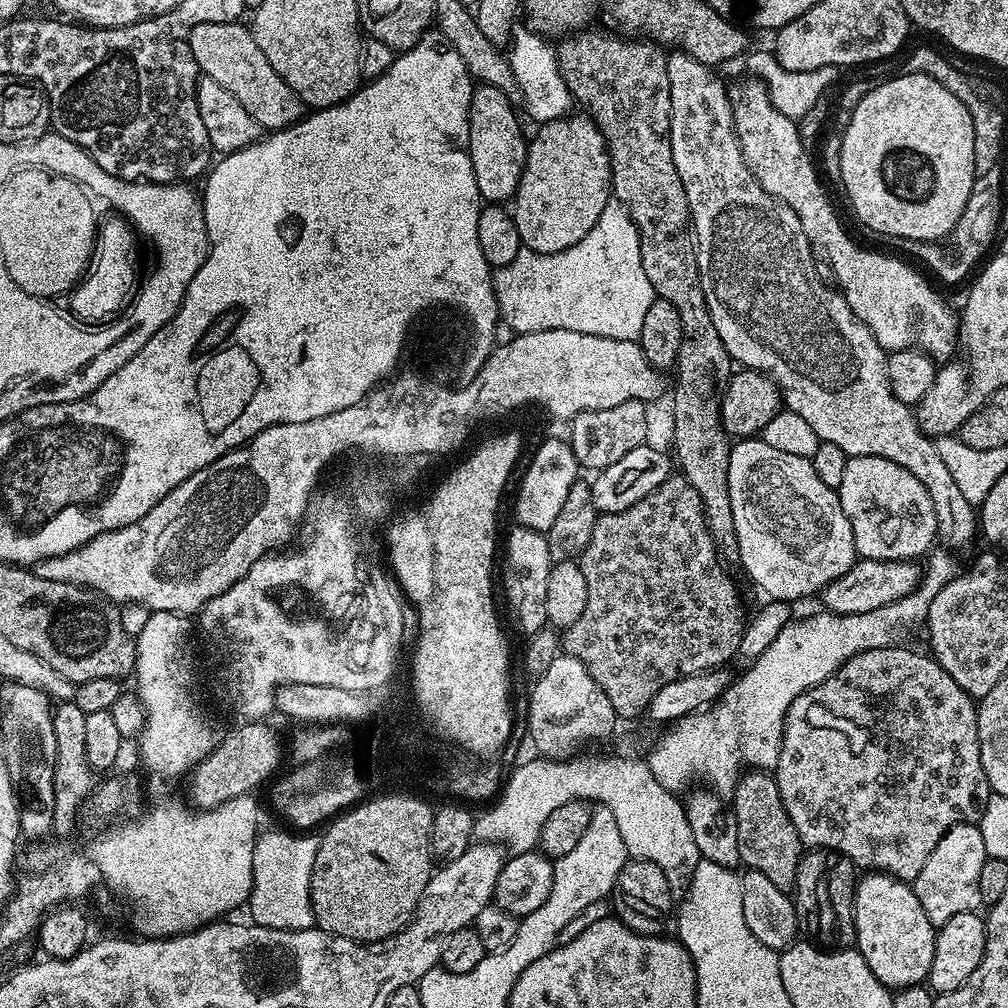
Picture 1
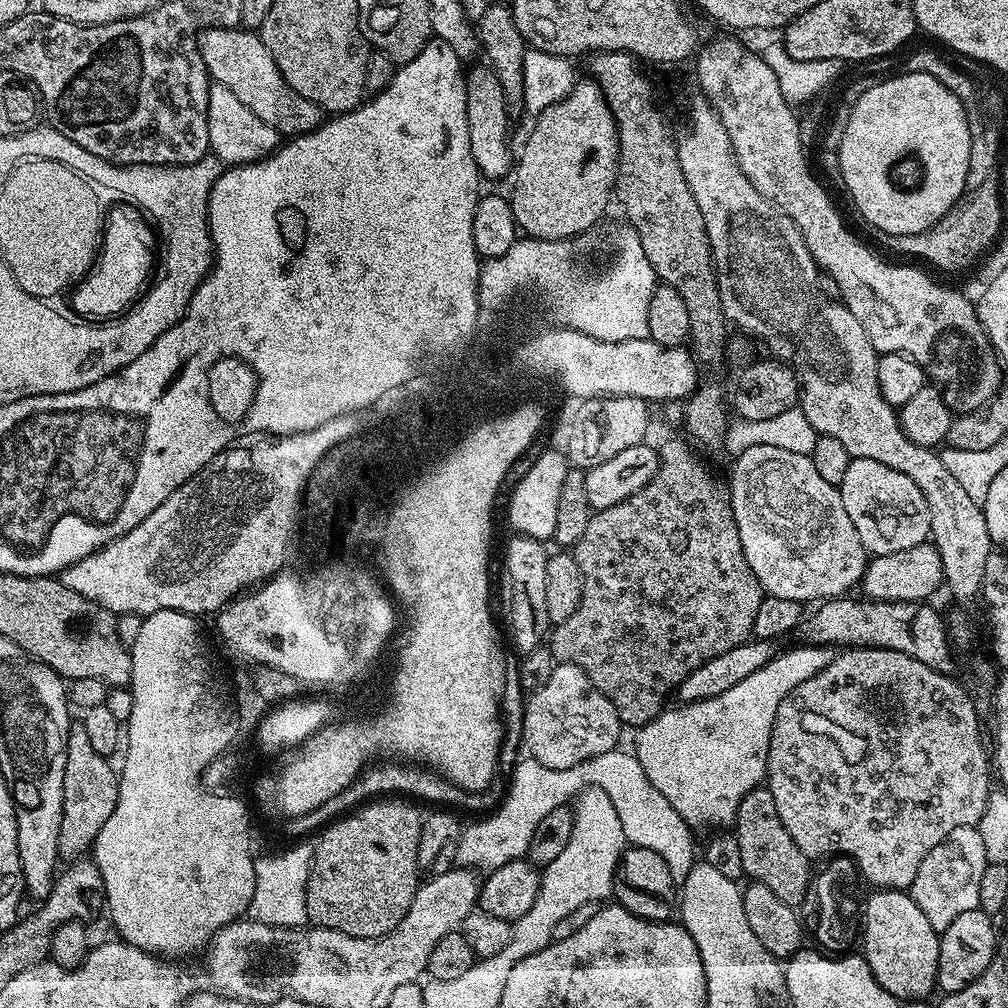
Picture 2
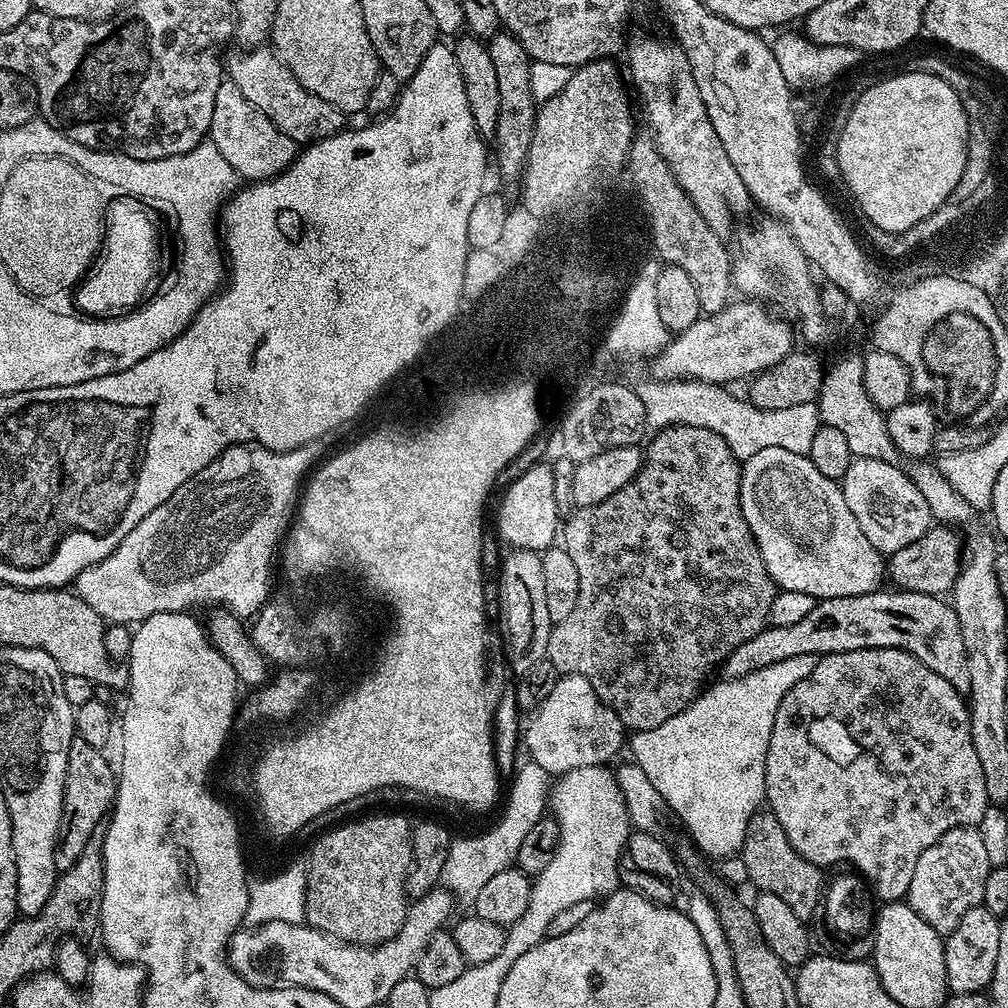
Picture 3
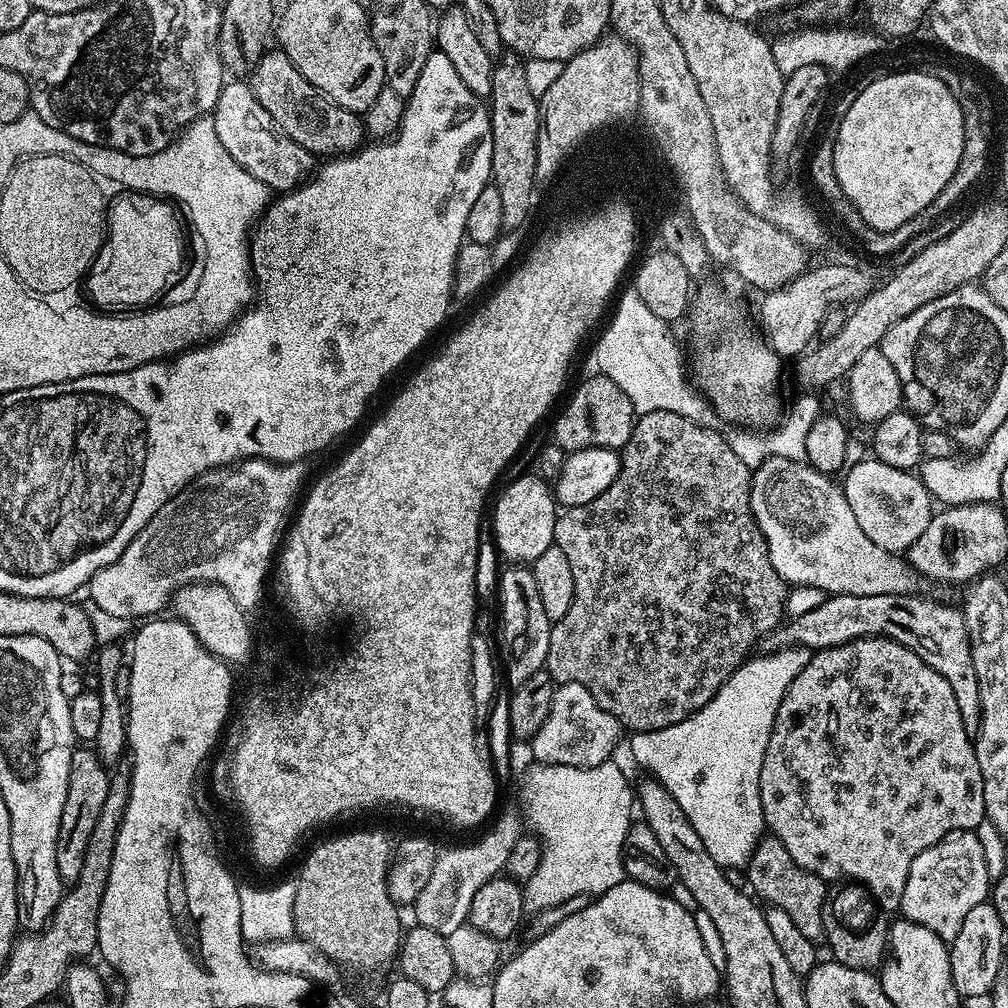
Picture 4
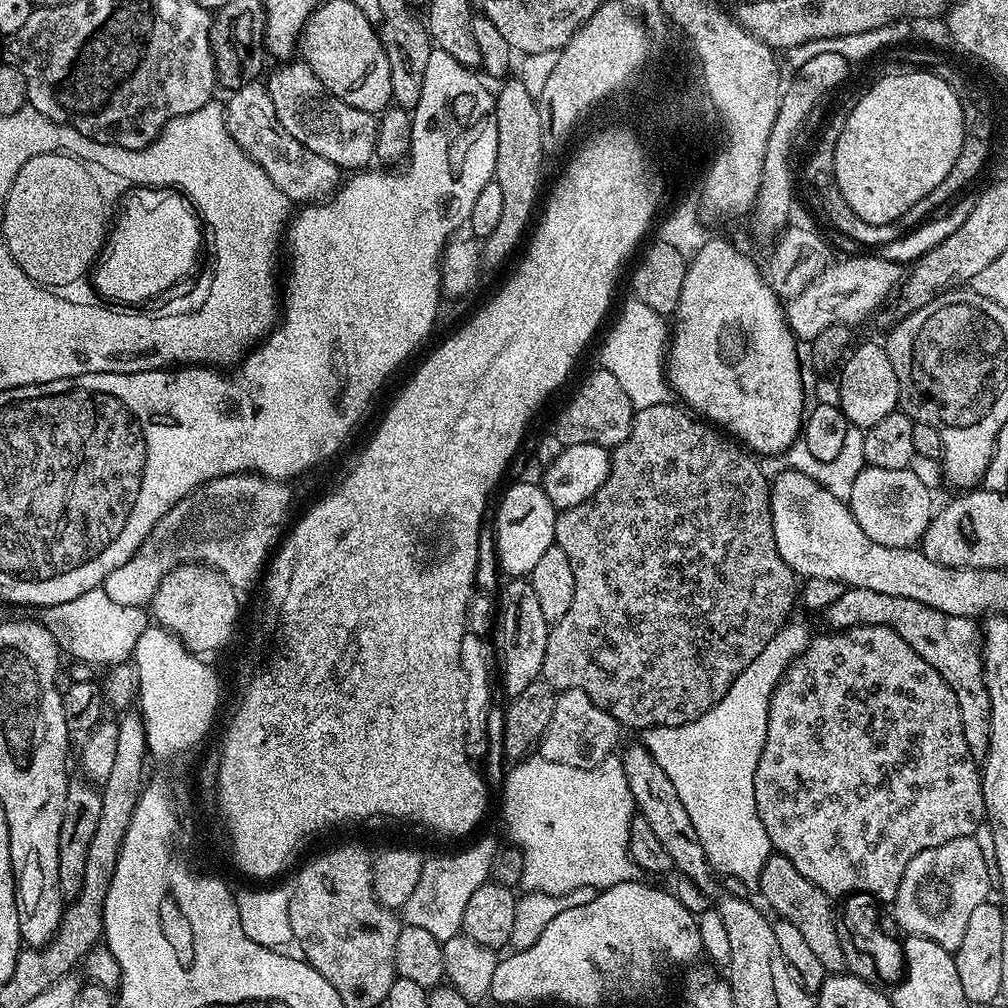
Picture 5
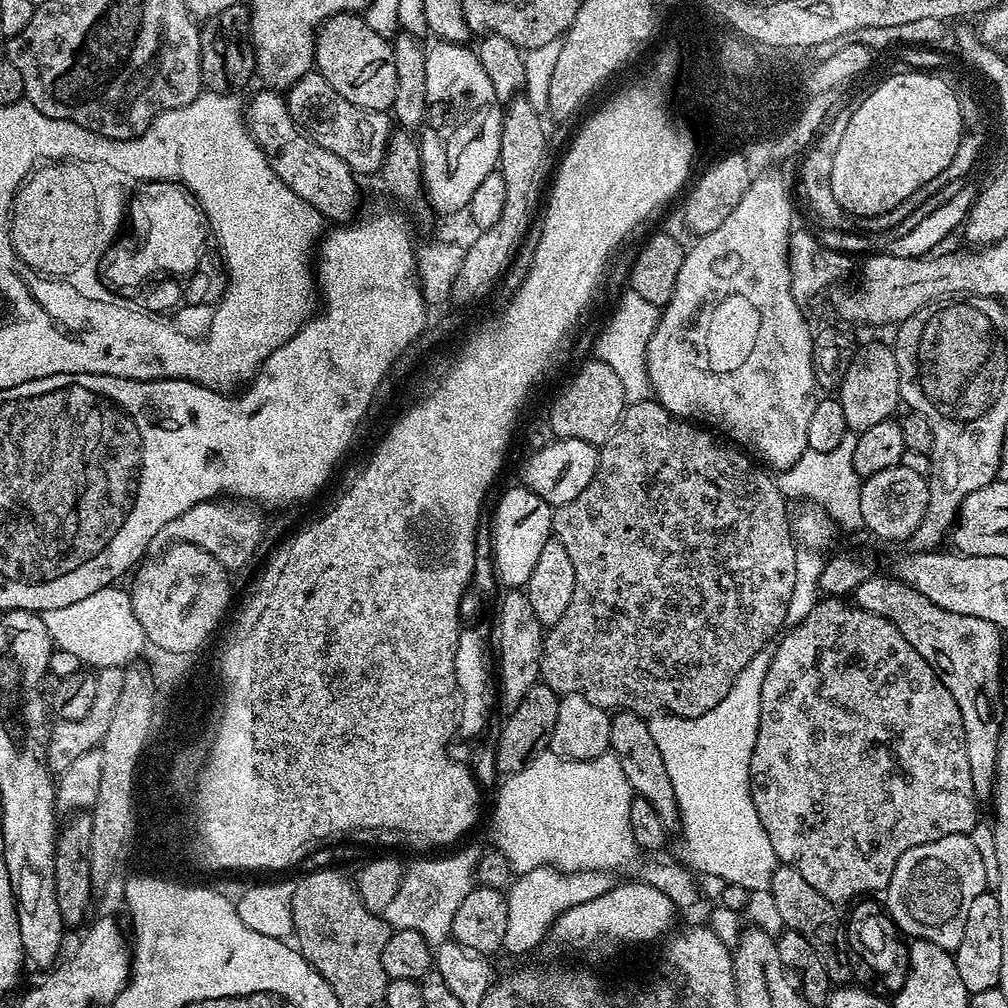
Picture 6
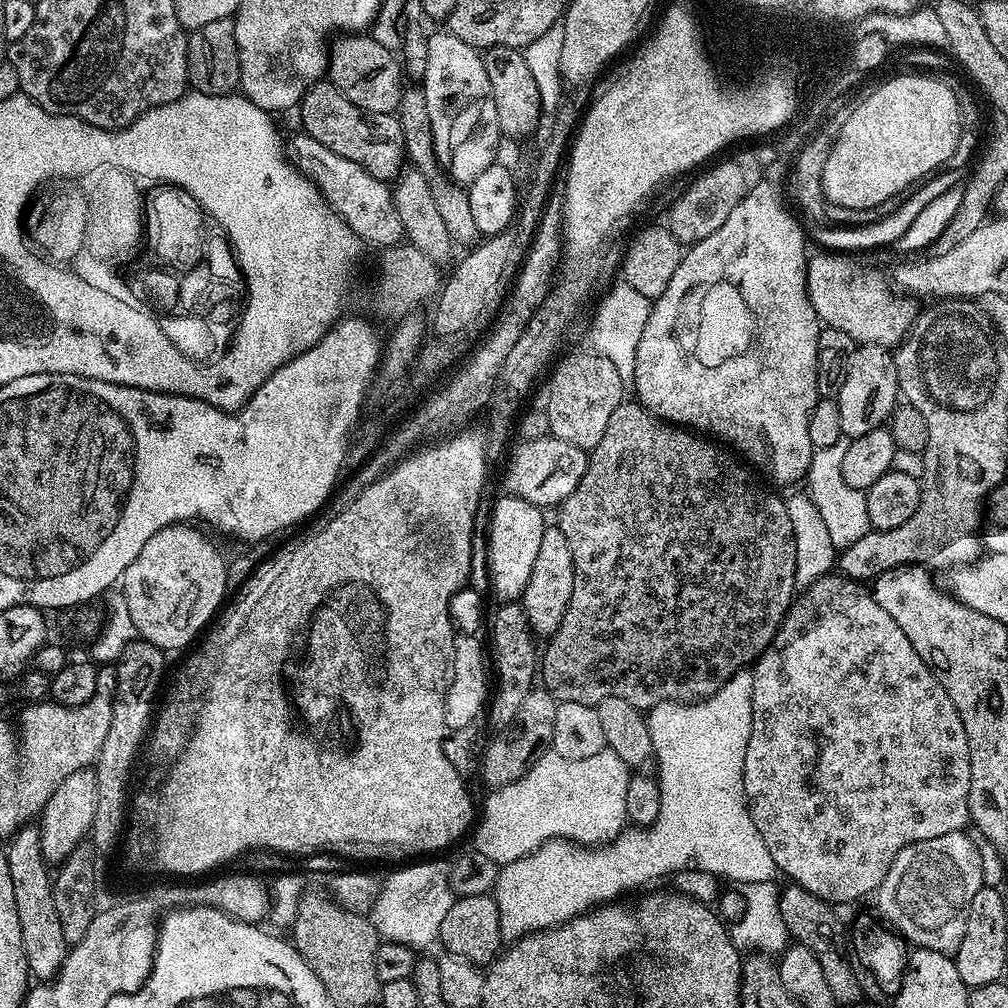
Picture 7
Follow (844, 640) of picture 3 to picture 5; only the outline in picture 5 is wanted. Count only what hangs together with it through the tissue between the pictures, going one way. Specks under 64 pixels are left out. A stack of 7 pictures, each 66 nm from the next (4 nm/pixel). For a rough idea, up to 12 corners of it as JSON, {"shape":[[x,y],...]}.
{"shape":[[845,587],[832,630],[881,624],[958,698],[966,746],[984,757],[990,698],[982,628],[914,598]]}

